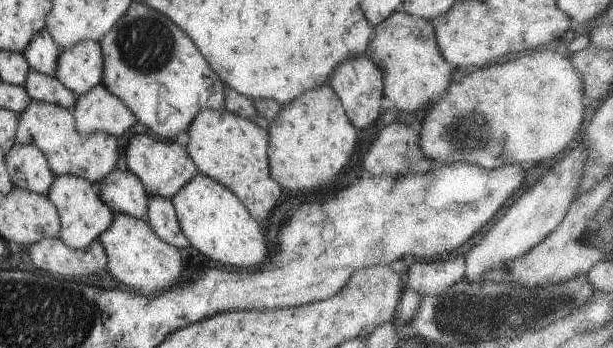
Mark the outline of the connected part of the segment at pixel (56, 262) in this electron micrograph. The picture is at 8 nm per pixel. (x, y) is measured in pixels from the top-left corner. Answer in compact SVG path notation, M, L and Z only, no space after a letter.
M58 237L45 238L29 247L29 258L35 268L57 276L89 276L107 270L107 254L98 240L85 250L73 250Z

